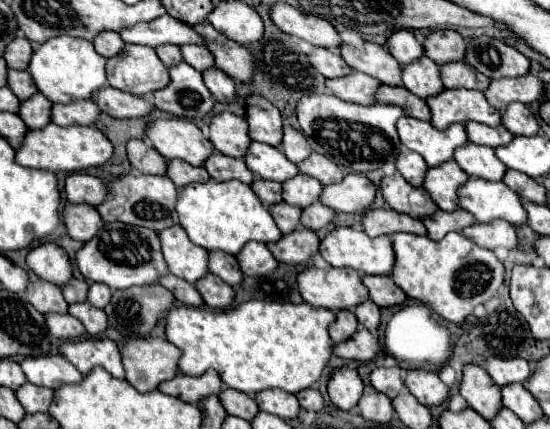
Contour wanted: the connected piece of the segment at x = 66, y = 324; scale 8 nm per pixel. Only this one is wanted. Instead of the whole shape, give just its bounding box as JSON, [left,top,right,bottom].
[47,313,85,341]

